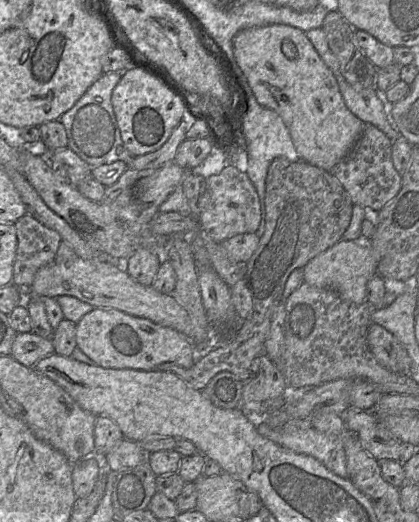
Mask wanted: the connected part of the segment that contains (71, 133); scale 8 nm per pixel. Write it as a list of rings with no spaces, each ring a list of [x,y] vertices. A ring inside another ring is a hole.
[[[120,71],[103,73],[59,118],[66,131],[67,146],[91,168],[117,160],[128,162],[132,157],[121,139],[111,102],[113,89],[121,79],[122,73]]]

